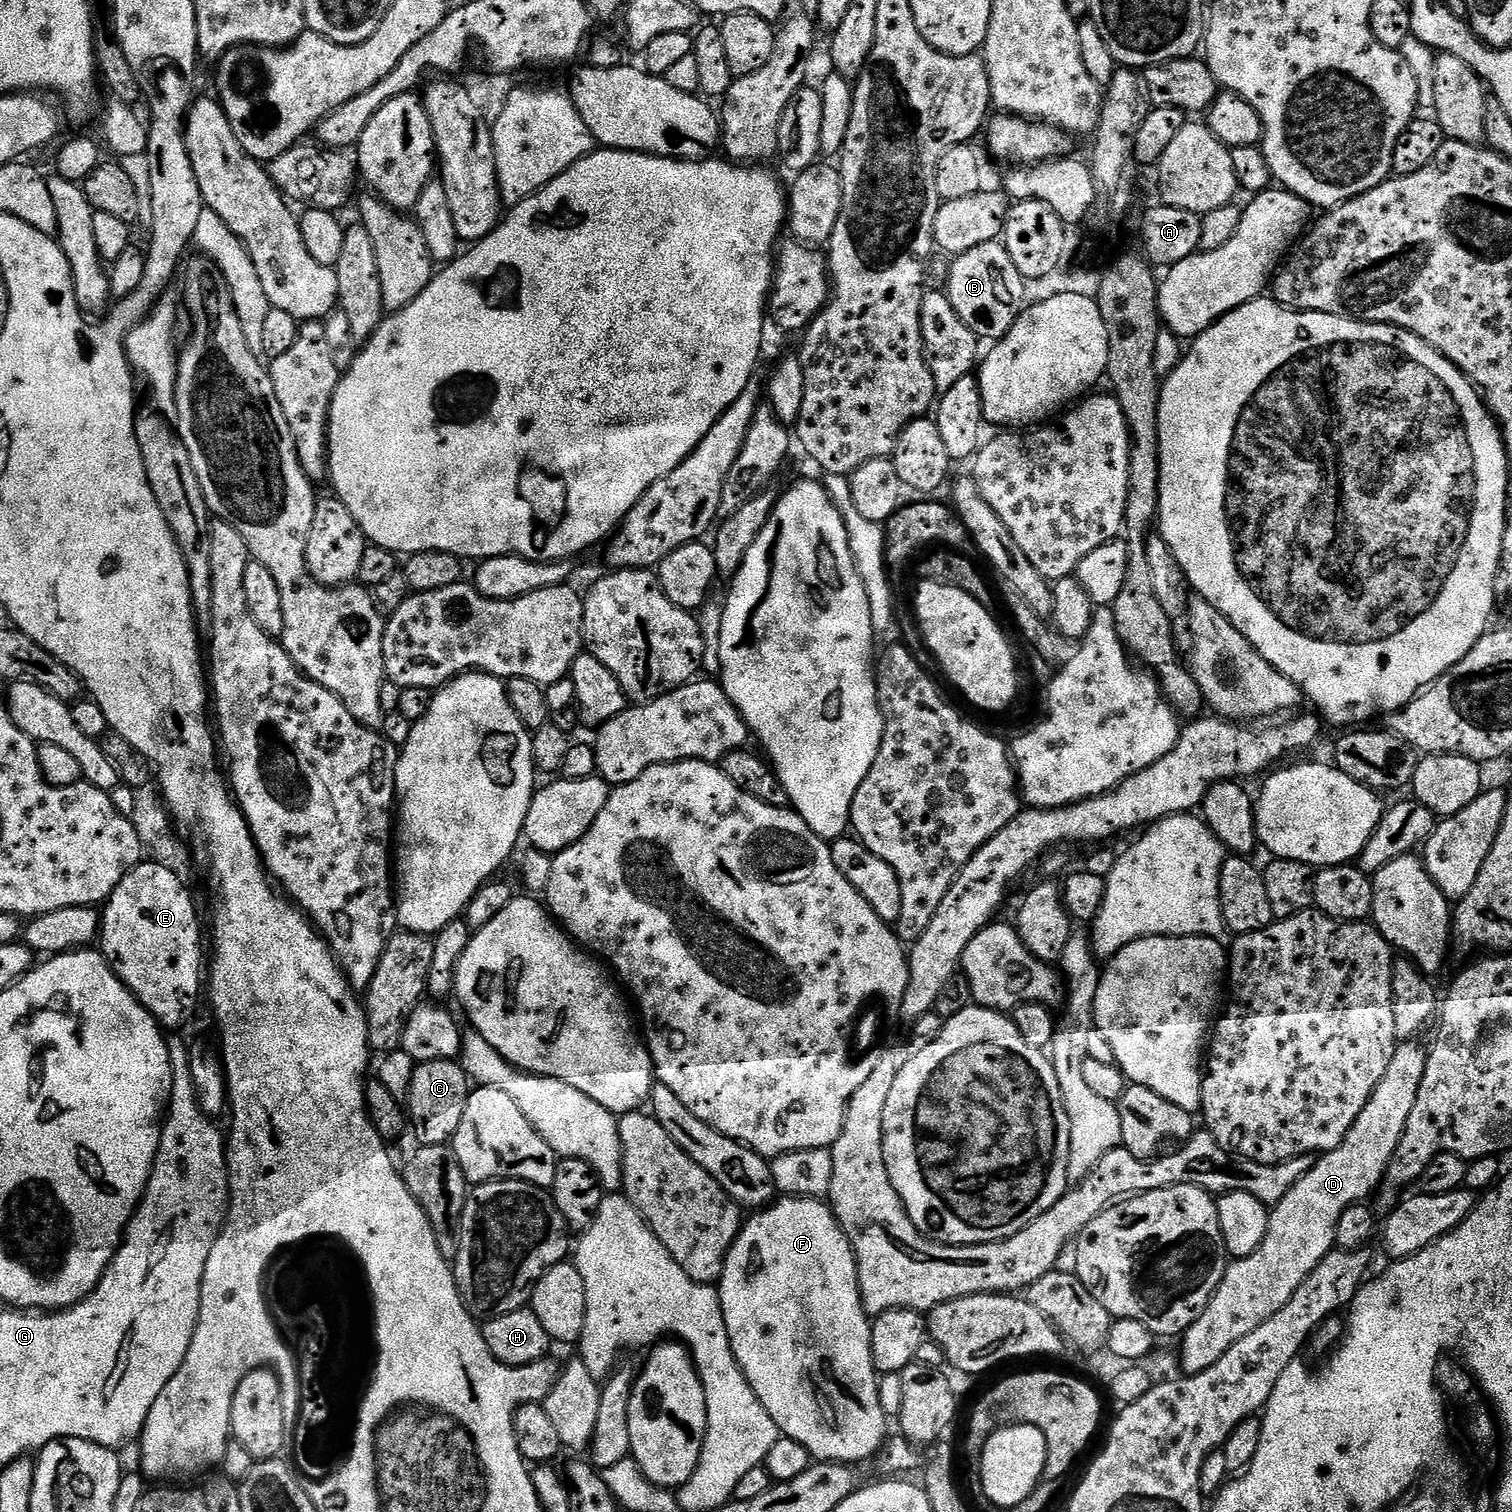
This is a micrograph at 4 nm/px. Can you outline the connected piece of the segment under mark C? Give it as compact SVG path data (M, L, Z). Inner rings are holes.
M435 1060L417 1064L410 1081L406 1115L411 1131L416 1131L421 1145L447 1145L454 1138L462 1114L466 1114L466 1102L470 1091L470 1081L463 1067L456 1060Z

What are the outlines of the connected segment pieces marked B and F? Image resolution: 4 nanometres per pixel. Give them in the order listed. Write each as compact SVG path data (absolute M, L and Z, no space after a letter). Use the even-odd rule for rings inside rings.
M991 240L982 246L974 246L974 250L966 250L951 261L952 269L948 272L948 288L946 295L950 306L966 322L972 333L981 341L995 342L1004 337L1014 326L1022 309L1025 307L1024 275L1010 262L1010 254L1003 243Z
M785 1195L769 1204L768 1207L759 1209L755 1214L749 1216L752 1217L749 1220L747 1217L743 1221L740 1234L732 1244L731 1250L728 1251L724 1271L718 1281L718 1291L726 1318L730 1346L738 1358L740 1369L746 1374L754 1394L758 1394L758 1402L762 1402L762 1406L766 1406L766 1414L770 1414L770 1418L774 1418L776 1427L780 1429L781 1437L806 1446L809 1457L815 1458L817 1461L860 1466L863 1460L868 1460L871 1456L873 1459L889 1439L890 1417L882 1410L880 1401L880 1382L870 1350L872 1326L870 1317L860 1302L860 1283L856 1269L856 1255L852 1253L852 1243L848 1241L842 1226L836 1221L836 1215L833 1214L831 1207L820 1198Z

